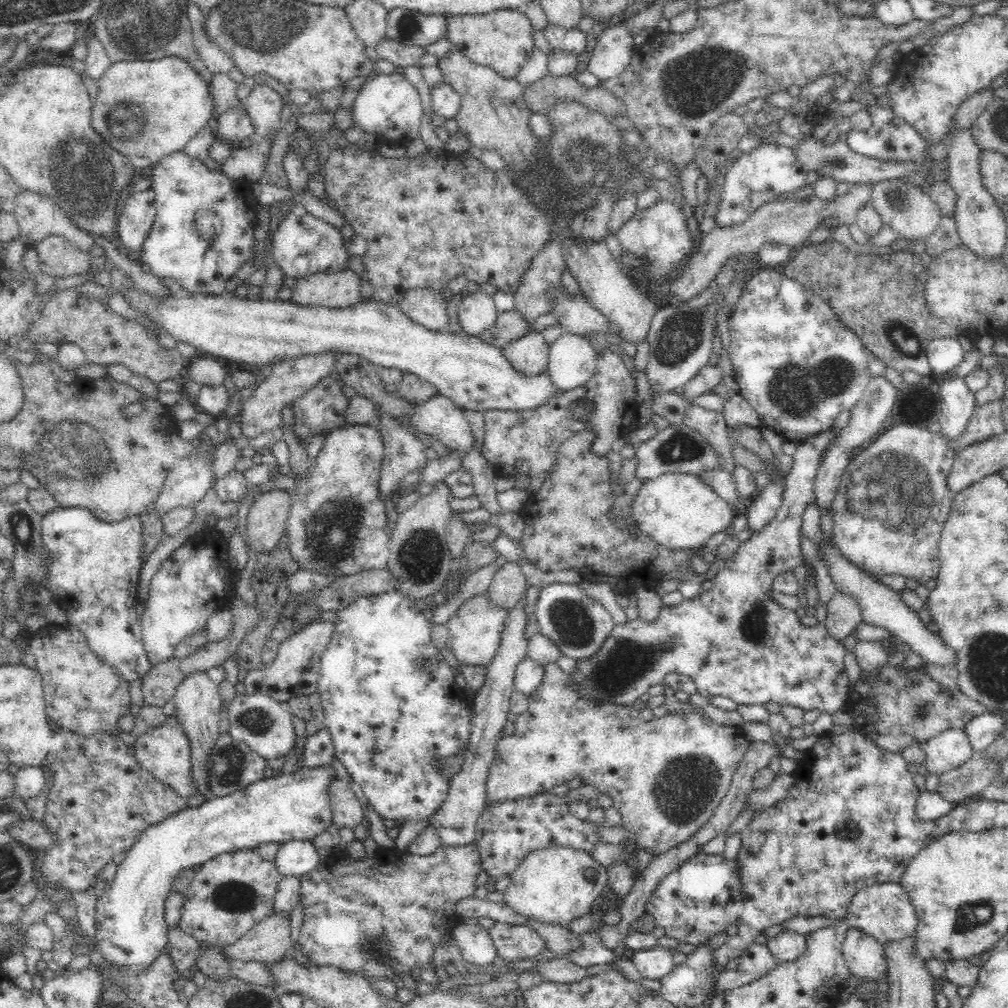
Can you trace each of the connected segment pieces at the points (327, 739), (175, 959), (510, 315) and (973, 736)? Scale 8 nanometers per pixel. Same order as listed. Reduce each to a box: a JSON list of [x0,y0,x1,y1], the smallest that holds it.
[[296,728,335,768],[167,927,201,975],[477,310,532,349],[964,712,1006,754]]

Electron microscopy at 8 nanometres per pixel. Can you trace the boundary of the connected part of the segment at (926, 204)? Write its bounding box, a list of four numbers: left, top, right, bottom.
[870,179,946,240]

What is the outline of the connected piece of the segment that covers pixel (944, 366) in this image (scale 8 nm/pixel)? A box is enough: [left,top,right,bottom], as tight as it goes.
[925,335,965,377]

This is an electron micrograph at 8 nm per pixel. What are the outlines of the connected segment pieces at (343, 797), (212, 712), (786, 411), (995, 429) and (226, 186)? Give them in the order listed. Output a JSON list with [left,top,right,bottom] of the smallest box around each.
[[327,775,363,828],[173,672,222,796],[728,267,873,442],[941,400,1007,454],[140,152,257,296]]

